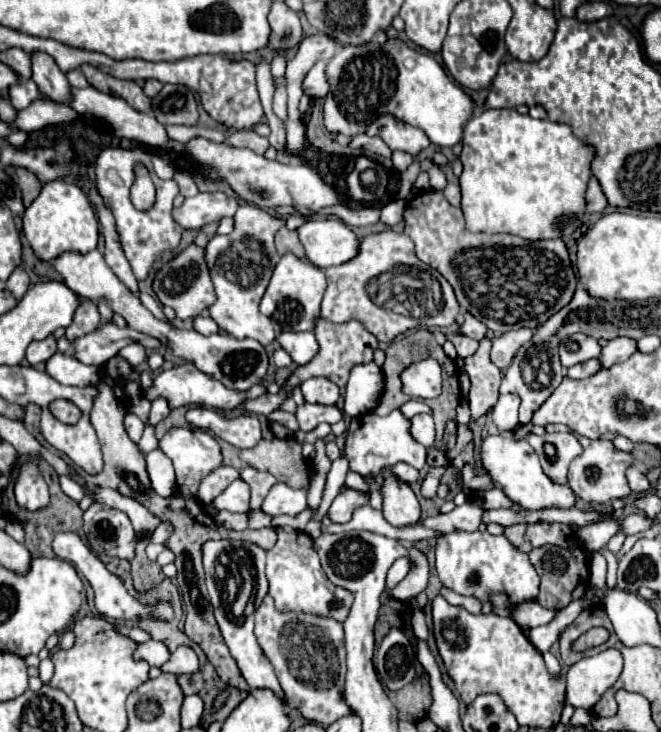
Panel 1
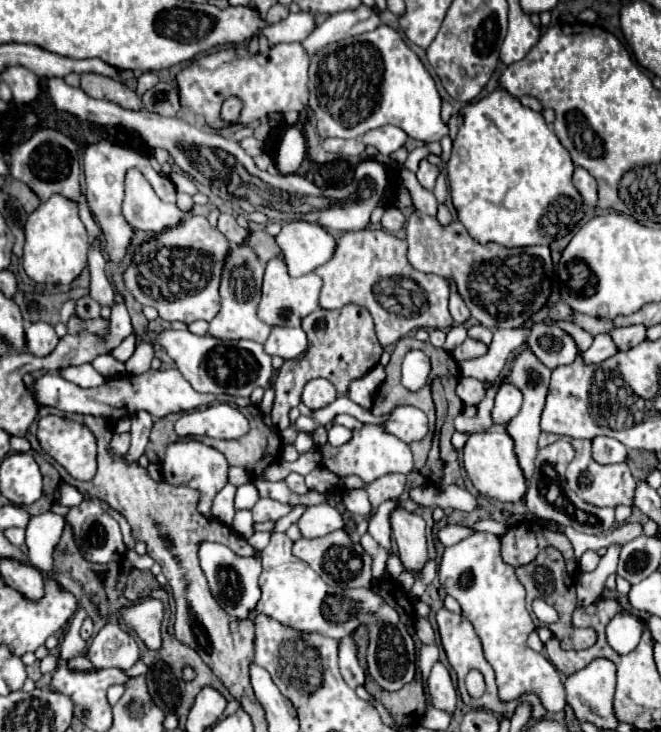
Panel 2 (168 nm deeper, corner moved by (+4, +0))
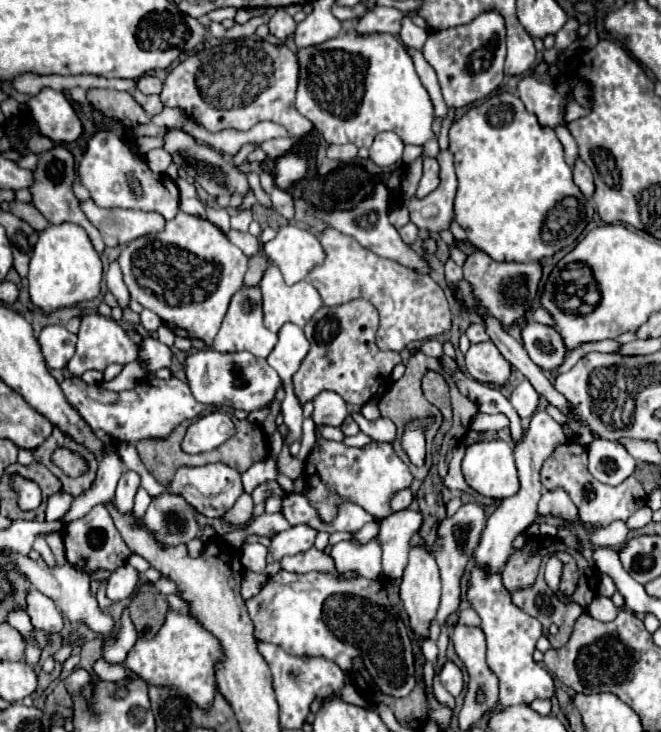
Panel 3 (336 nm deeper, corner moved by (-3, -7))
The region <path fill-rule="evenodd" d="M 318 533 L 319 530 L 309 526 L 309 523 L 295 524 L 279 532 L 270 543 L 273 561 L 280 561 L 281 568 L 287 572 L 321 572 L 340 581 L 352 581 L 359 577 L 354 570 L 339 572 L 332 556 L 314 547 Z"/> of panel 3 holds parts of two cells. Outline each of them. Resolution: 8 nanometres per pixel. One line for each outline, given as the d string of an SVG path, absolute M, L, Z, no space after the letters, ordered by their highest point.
M309 523L295 524L288 530L279 532L273 536L270 543L270 554L273 561L282 560L286 556L295 556L295 554L306 552L314 547L314 541L319 530L309 526Z
M316 547L309 548L305 553L286 556L279 561L281 568L287 572L321 572L340 581L352 581L353 578L359 577L358 572L354 570L339 572L332 556L328 552L317 550Z

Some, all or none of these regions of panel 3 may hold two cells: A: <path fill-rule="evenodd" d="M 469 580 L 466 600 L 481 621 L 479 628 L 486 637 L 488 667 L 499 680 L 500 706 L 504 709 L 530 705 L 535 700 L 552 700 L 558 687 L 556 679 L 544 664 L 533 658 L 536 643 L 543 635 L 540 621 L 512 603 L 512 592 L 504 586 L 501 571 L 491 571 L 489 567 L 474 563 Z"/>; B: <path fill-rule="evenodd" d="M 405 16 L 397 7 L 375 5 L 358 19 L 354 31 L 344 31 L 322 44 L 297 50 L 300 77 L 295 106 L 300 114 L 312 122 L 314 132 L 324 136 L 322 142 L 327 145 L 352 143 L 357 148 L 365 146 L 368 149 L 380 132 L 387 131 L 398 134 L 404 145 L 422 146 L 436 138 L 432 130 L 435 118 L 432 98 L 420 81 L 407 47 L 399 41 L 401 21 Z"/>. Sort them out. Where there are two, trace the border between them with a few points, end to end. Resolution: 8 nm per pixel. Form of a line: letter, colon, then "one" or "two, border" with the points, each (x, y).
A: one
B: two, border (354, 31), (361, 35), (388, 32), (397, 36)

